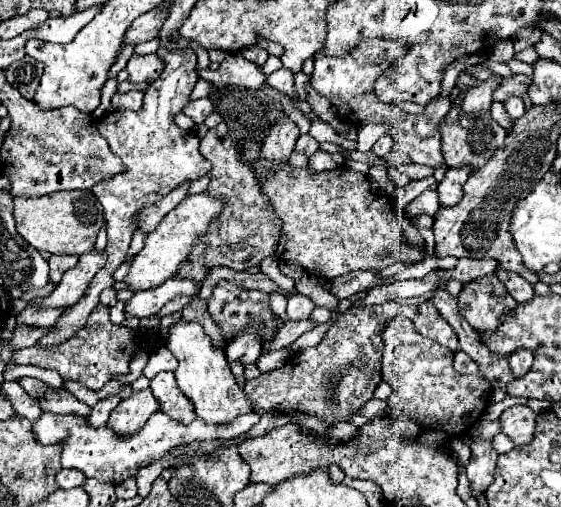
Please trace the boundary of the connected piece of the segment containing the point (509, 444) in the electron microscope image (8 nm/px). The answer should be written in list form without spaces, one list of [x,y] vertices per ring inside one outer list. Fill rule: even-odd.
[[[503,433],[496,435],[492,441],[494,448],[499,454],[508,453],[515,447],[511,439]]]

